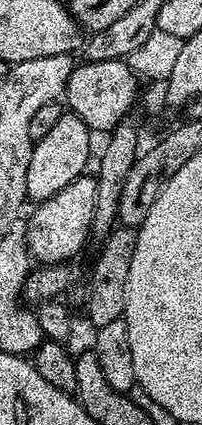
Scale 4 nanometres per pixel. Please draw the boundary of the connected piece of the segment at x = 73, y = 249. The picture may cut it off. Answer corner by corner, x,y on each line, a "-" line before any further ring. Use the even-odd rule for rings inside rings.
94,176
77,178
69,187
57,191
49,199
38,202
26,218
27,250
40,266
62,265
70,262
83,249
83,244
91,237
93,223
93,203
97,203
97,187

